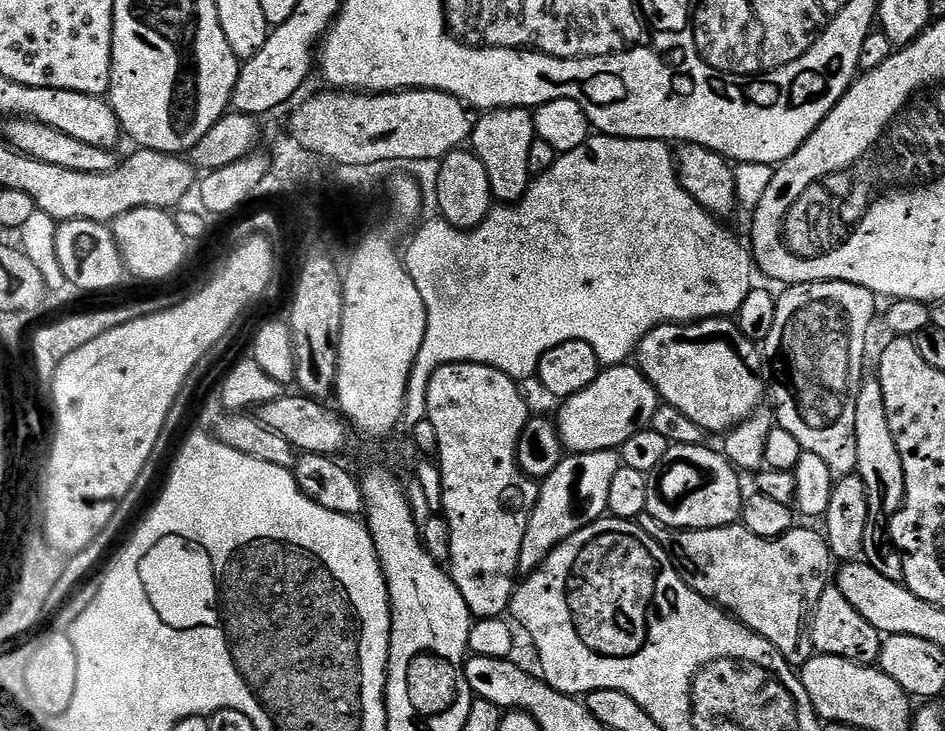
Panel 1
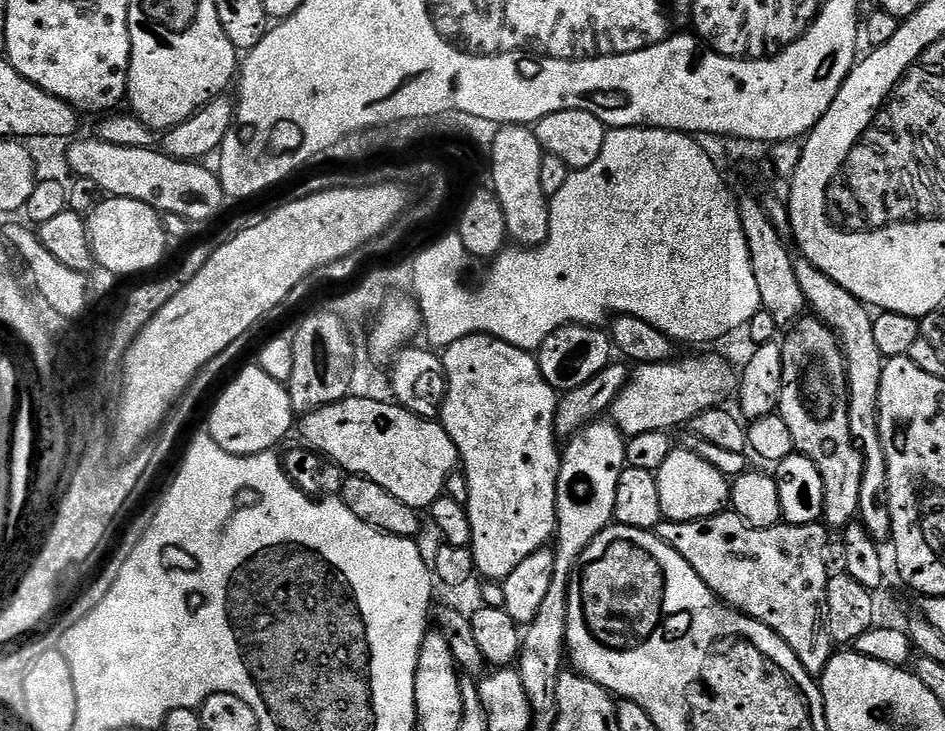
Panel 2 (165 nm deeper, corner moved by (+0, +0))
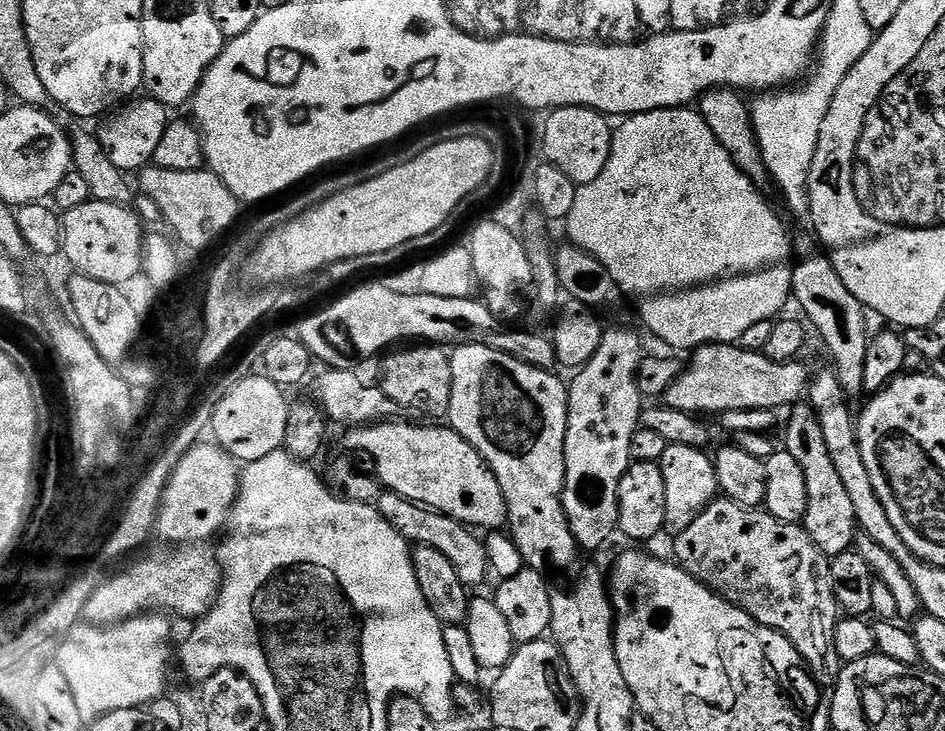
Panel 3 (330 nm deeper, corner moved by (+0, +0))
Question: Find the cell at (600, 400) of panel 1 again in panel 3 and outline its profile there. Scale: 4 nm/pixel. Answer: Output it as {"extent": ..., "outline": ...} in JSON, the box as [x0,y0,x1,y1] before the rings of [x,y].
{"extent":[662,344,810,414],"outline":[[[704,344],[691,353],[692,361],[686,364],[679,378],[669,386],[663,394],[662,400],[667,407],[679,412],[705,414],[716,412],[723,414],[734,410],[773,410],[787,409],[795,405],[796,400],[805,395],[810,383],[810,371],[804,364],[796,360],[771,360],[766,358],[763,351],[748,351],[736,344]]]}

